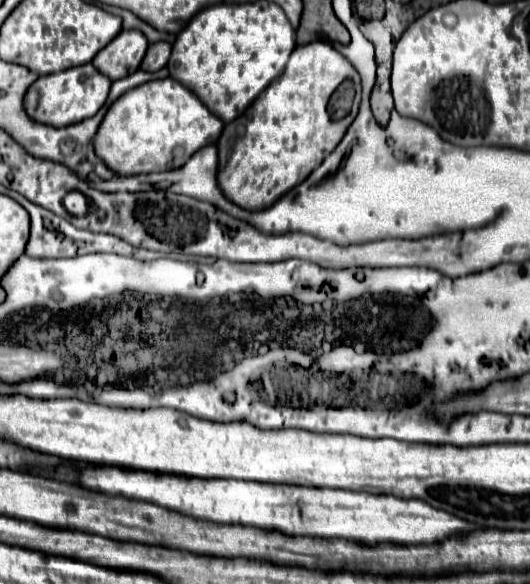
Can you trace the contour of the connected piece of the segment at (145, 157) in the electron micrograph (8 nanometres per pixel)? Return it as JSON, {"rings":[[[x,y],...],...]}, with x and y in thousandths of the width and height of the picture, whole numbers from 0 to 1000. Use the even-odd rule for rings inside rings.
{"rings":[[[311,134],[258,147],[255,154],[243,154],[240,161],[221,168],[202,188],[194,209],[187,212],[187,223],[175,236],[175,250],[183,271],[191,271],[191,277],[206,291],[213,291],[225,301],[255,301],[255,298],[330,291],[345,284],[345,277],[360,271],[360,264],[368,264],[375,253],[383,253],[394,243],[409,243],[417,223],[421,209],[409,199],[402,199],[383,178],[375,178],[364,158],[357,158],[345,144],[330,140],[326,134]]]}

